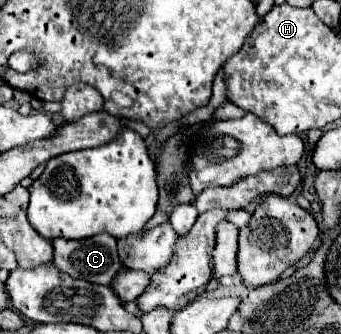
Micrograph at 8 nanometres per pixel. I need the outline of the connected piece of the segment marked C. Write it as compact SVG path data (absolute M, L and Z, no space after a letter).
M105 232L95 234L91 238L83 238L83 240L55 238L53 248L55 248L53 264L59 270L67 272L73 278L83 278L83 280L93 282L93 284L109 284L113 280L113 276L123 268L119 258L117 258L117 240Z

